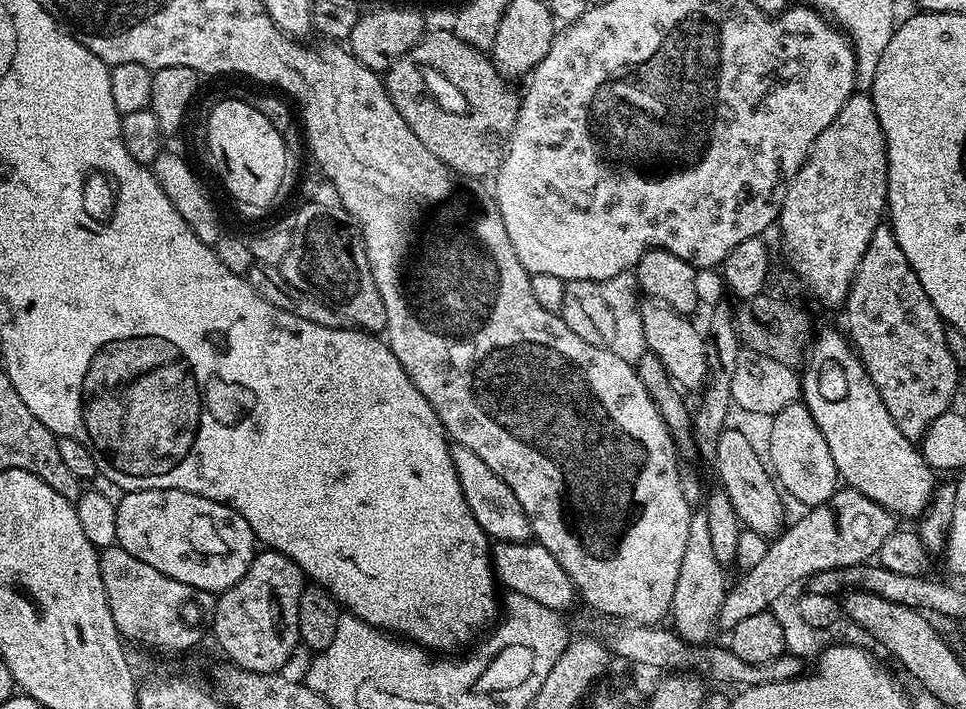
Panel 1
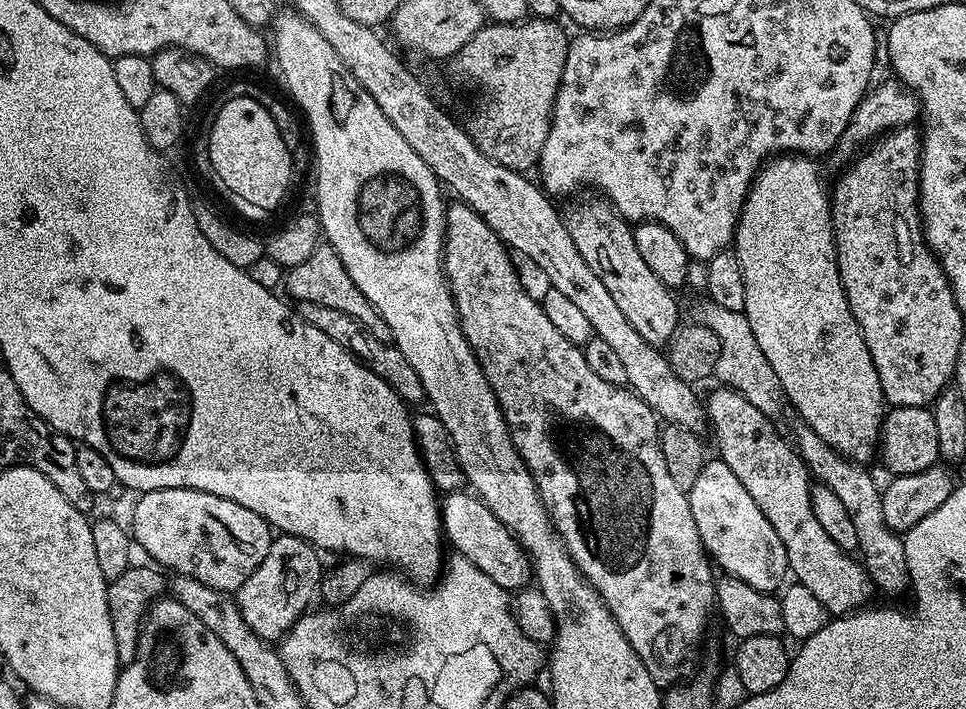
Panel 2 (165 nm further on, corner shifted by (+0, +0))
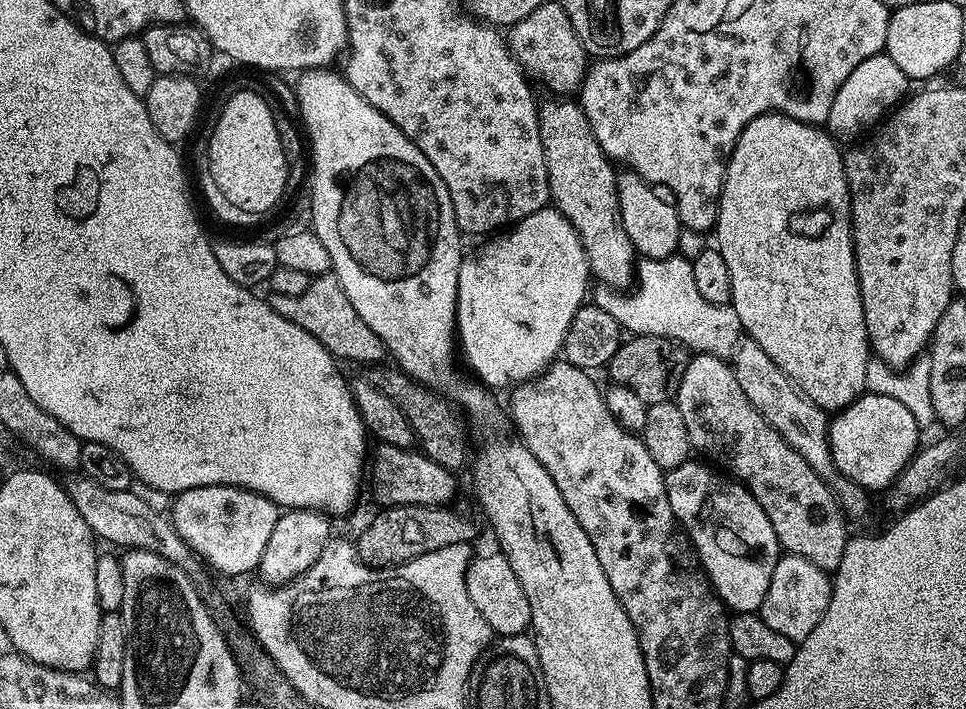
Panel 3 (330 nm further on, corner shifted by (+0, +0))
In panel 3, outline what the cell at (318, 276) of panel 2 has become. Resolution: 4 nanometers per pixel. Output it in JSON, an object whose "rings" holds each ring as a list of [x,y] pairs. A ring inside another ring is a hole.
{"rings":[[[334,274],[311,277],[302,294],[272,292],[267,302],[275,312],[282,314],[282,318],[302,326],[306,334],[314,334],[314,338],[318,338],[318,342],[322,342],[322,346],[326,346],[337,361],[349,360],[352,364],[376,366],[386,356],[382,338],[378,338],[378,334],[374,334],[374,330],[370,330],[370,326],[358,318],[358,310],[354,310],[350,298],[346,298],[346,290],[342,290],[342,282]]]}

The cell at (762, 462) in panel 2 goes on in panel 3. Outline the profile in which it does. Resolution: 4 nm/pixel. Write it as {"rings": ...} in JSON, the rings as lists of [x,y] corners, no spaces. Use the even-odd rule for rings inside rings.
{"rings":[[[693,355],[686,366],[686,374],[682,374],[682,382],[676,391],[674,403],[686,422],[691,447],[696,452],[700,451],[701,457],[709,456],[704,458],[713,465],[725,464],[728,467],[727,475],[748,489],[758,506],[766,510],[766,518],[770,518],[770,526],[774,526],[774,534],[781,549],[785,553],[814,562],[814,566],[818,566],[823,572],[835,573],[850,539],[850,524],[836,501],[836,493],[821,476],[814,474],[810,462],[806,462],[806,458],[802,458],[798,450],[791,448],[782,438],[782,434],[778,434],[778,430],[774,430],[770,422],[766,422],[762,414],[754,410],[754,406],[750,406],[750,398],[742,394],[742,386],[738,386],[738,378],[734,378],[731,363],[718,356]]]}

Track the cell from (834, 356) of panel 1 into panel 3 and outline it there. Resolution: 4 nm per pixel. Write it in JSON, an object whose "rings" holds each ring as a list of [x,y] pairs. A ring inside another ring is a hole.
{"rings":[[[767,112],[754,118],[744,127],[734,150],[729,155],[714,235],[716,235],[715,247],[720,249],[722,258],[726,258],[726,267],[730,270],[731,306],[738,314],[743,335],[747,339],[758,342],[758,346],[762,346],[762,350],[770,354],[774,366],[778,366],[778,370],[782,370],[786,378],[796,383],[803,396],[813,400],[825,412],[835,414],[863,396],[866,391],[866,366],[870,359],[870,345],[866,318],[862,314],[862,298],[852,241],[852,199],[848,189],[841,145],[823,127],[795,120],[785,116],[783,112]]]}

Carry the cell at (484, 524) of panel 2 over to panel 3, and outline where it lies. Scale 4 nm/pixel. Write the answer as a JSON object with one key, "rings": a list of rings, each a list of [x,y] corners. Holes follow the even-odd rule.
{"rings":[[[377,443],[370,452],[370,480],[371,476],[372,496],[377,500],[377,505],[386,508],[407,504],[448,506],[453,503],[451,500],[456,496],[453,469],[438,466],[438,462],[412,448]]]}

